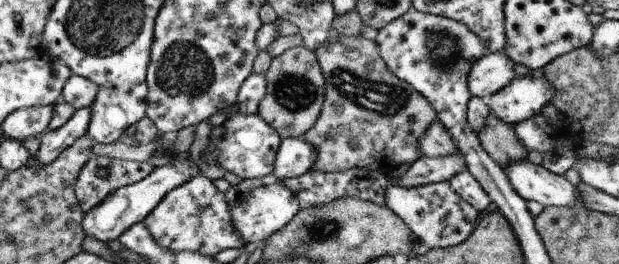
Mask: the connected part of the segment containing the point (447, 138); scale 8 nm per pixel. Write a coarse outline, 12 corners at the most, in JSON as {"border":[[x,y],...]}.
{"border":[[438,120],[417,146],[420,157],[444,157],[460,151]]}

